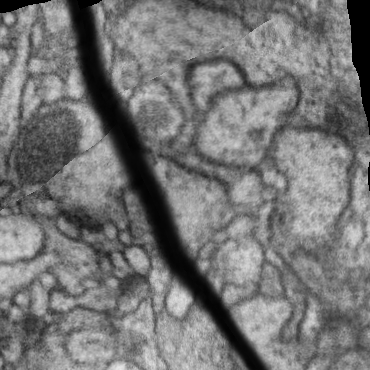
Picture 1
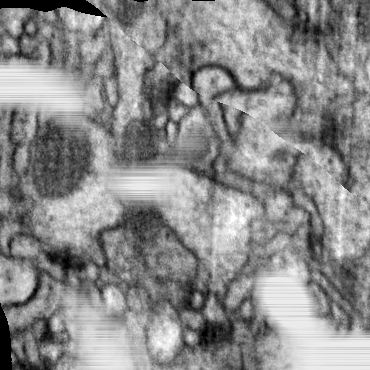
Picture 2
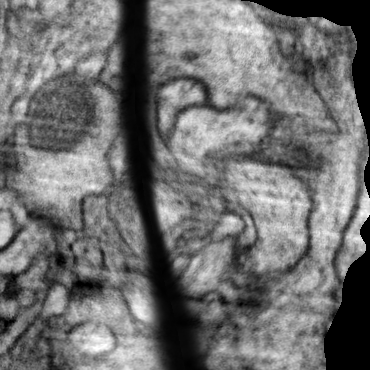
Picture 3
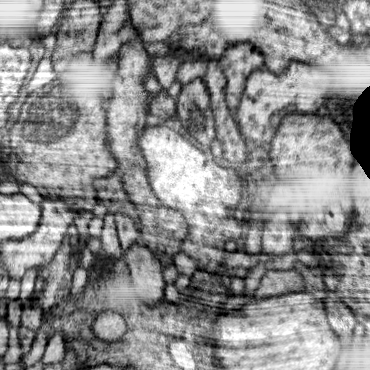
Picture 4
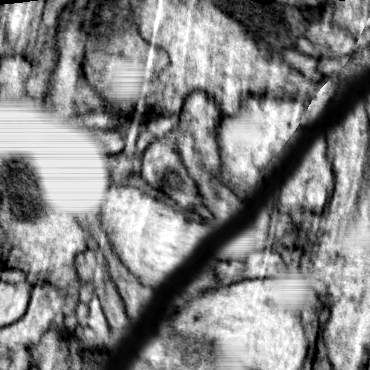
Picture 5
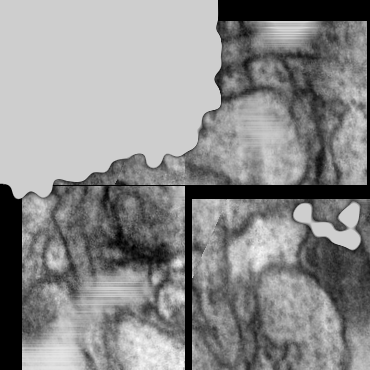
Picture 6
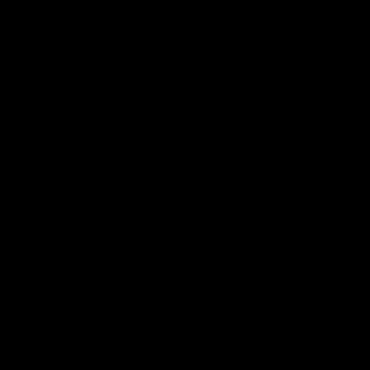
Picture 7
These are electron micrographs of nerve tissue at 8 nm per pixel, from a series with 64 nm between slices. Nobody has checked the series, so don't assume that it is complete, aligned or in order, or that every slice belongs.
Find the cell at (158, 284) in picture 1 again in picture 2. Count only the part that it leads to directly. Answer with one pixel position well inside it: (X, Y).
(138, 309)

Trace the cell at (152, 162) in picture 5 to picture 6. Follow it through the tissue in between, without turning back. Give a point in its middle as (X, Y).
(175, 305)

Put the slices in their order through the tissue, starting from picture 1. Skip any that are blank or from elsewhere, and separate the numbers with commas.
1, 2, 3, 4, 5, 6

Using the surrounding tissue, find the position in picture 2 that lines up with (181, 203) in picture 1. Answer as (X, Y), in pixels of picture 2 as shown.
(221, 215)

